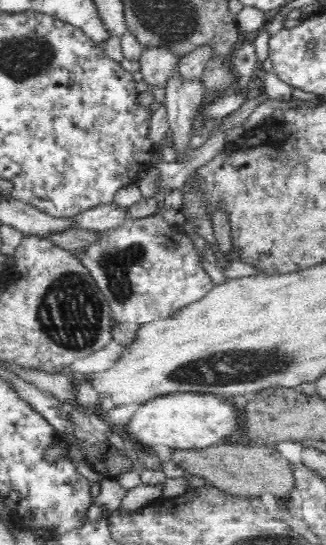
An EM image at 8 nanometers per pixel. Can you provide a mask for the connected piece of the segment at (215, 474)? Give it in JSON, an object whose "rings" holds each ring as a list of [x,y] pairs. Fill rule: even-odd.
{"rings":[[[240,442],[212,445],[200,450],[172,451],[172,460],[180,465],[184,472],[202,477],[207,484],[235,497],[261,498],[270,493],[283,501],[290,498],[296,487],[296,469],[283,458],[275,448],[264,445],[249,446]]]}

